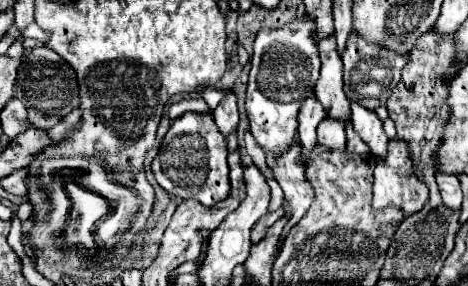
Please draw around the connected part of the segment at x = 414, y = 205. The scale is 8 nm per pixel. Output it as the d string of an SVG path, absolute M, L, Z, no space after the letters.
M401 139L389 141L389 151L383 159L377 159L375 167L375 181L373 181L373 209L379 207L399 207L405 217L417 213L423 209L423 205L429 199L429 189L415 177L413 173L413 163L407 155L407 147Z

